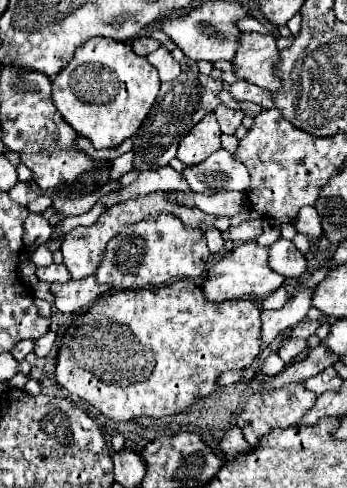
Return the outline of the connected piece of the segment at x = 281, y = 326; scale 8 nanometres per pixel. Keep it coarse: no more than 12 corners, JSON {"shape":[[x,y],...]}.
{"shape":[[314,289],[290,297],[278,311],[262,311],[260,347],[298,325],[312,305]]}

